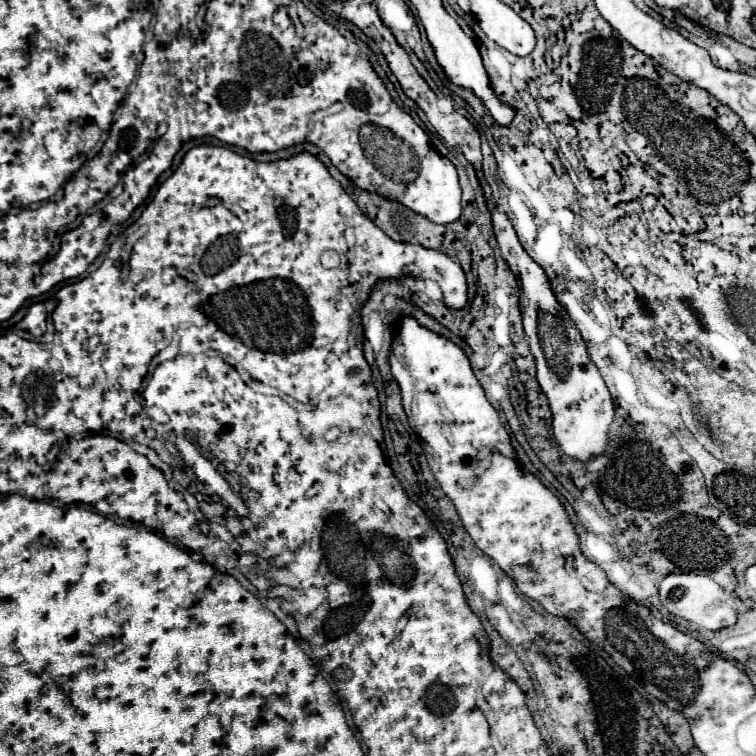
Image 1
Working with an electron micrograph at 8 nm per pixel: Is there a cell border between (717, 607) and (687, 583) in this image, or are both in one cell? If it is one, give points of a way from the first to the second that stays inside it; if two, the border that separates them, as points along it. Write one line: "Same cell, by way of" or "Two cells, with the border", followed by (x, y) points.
Same cell, by way of (705, 593)

